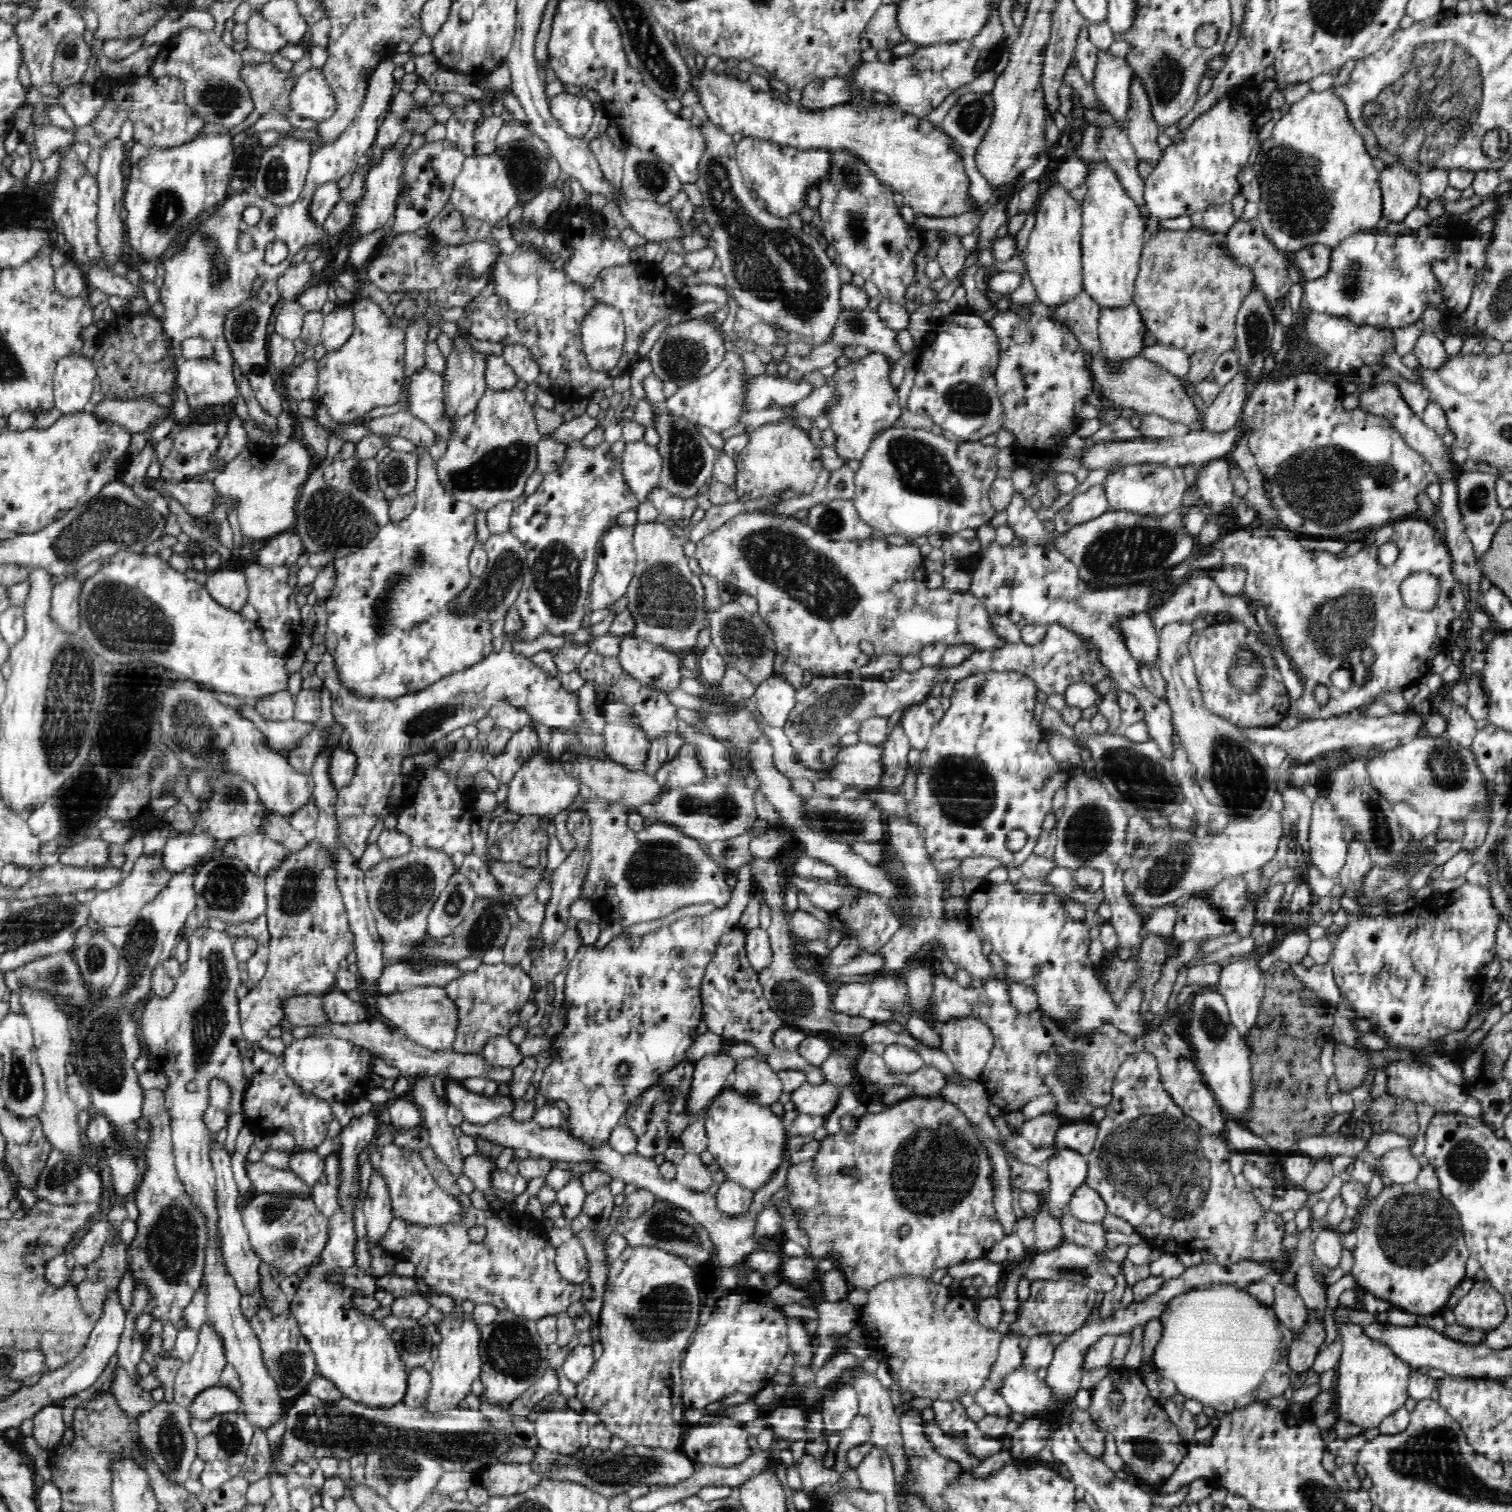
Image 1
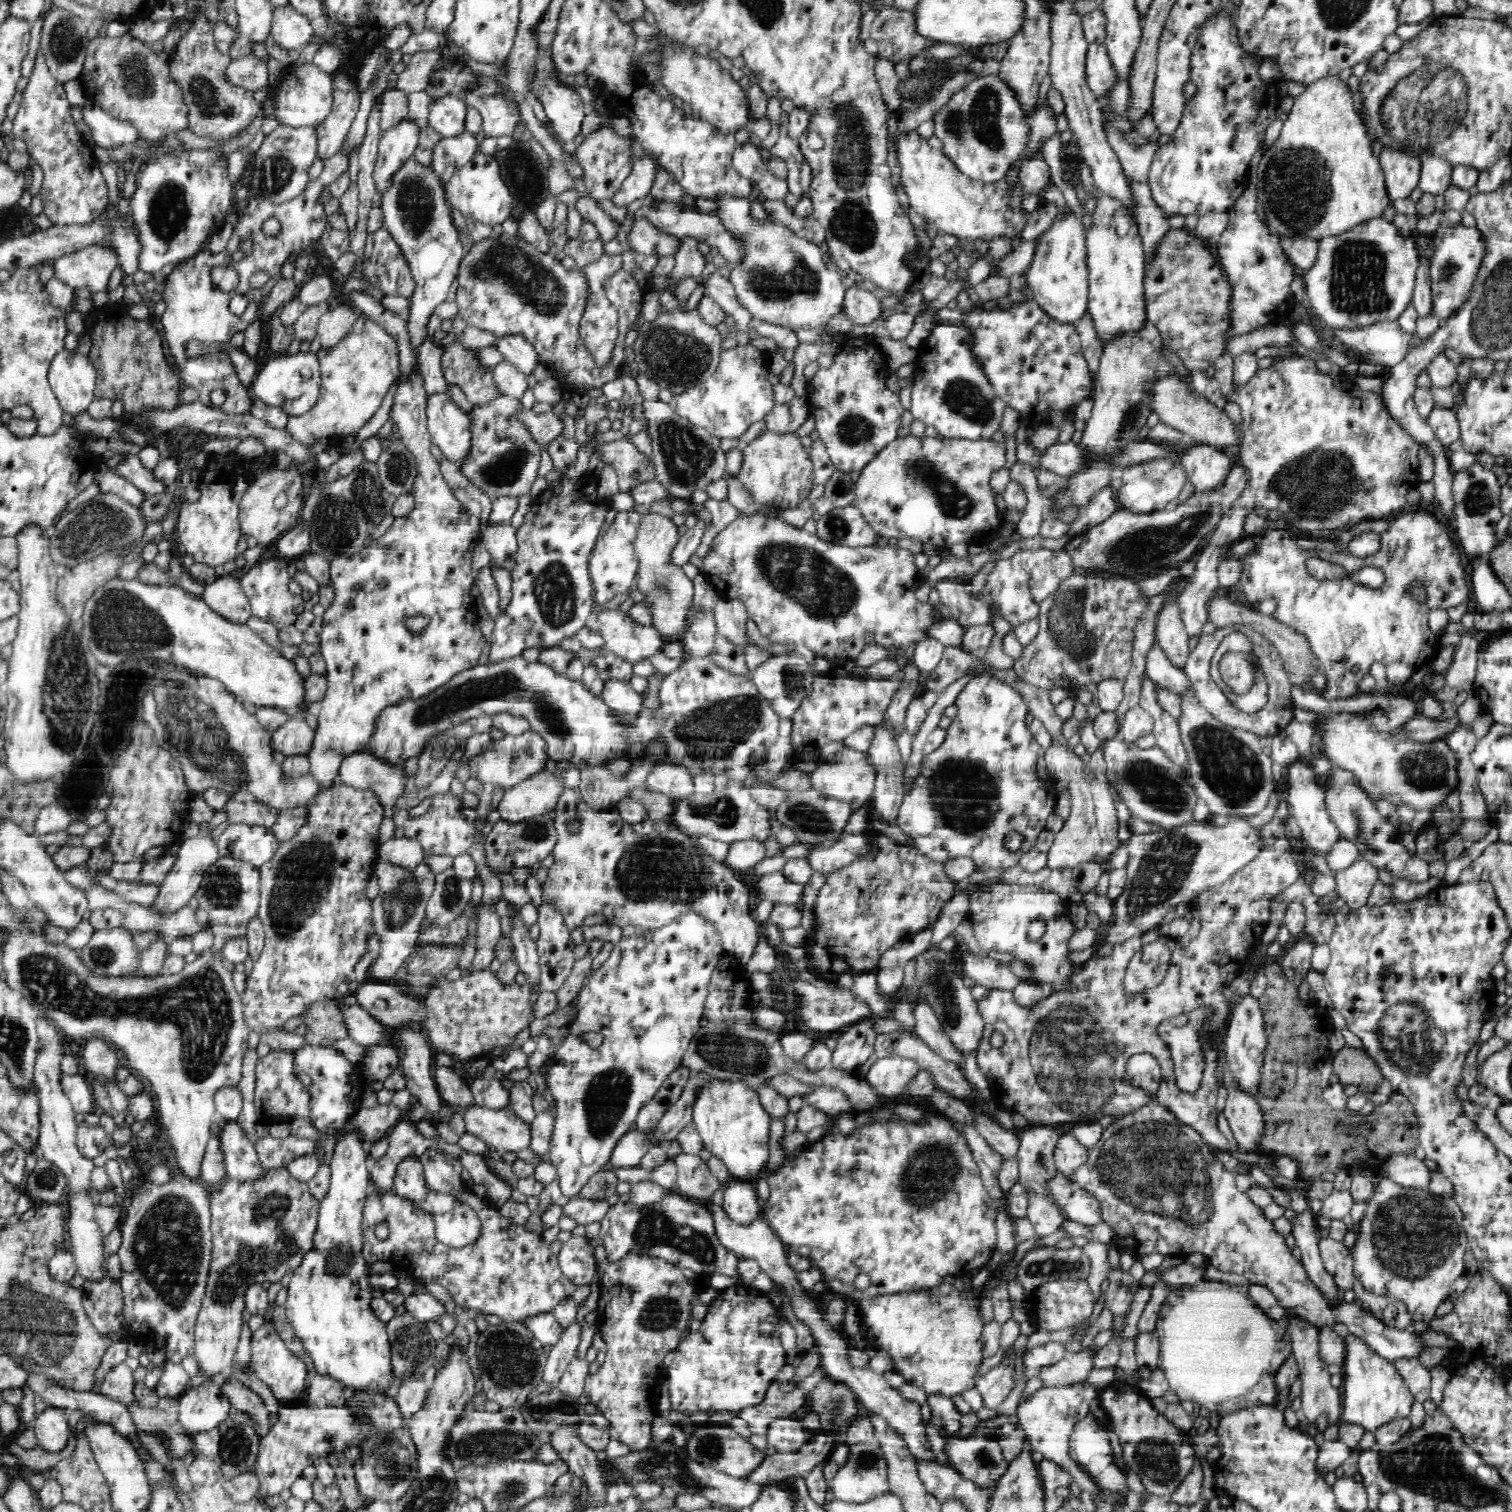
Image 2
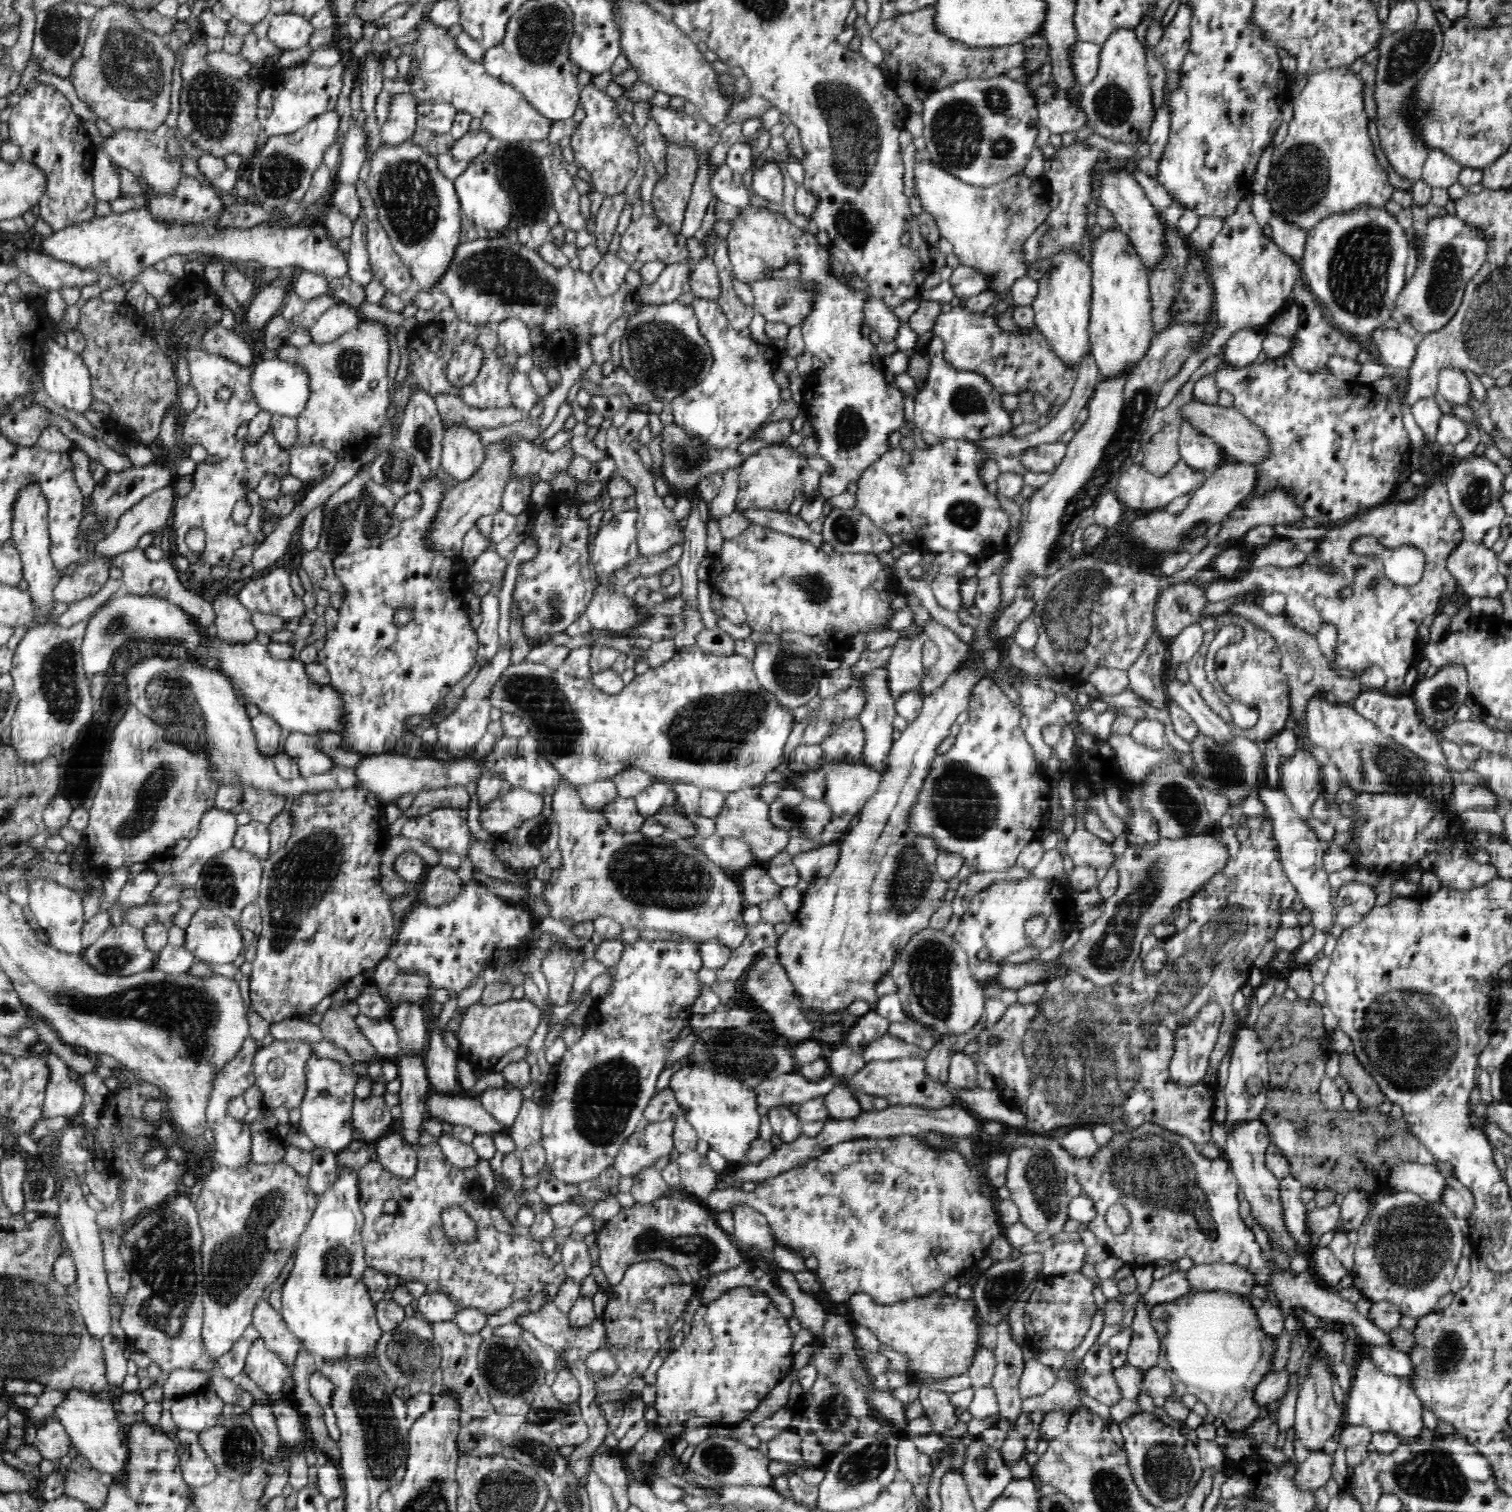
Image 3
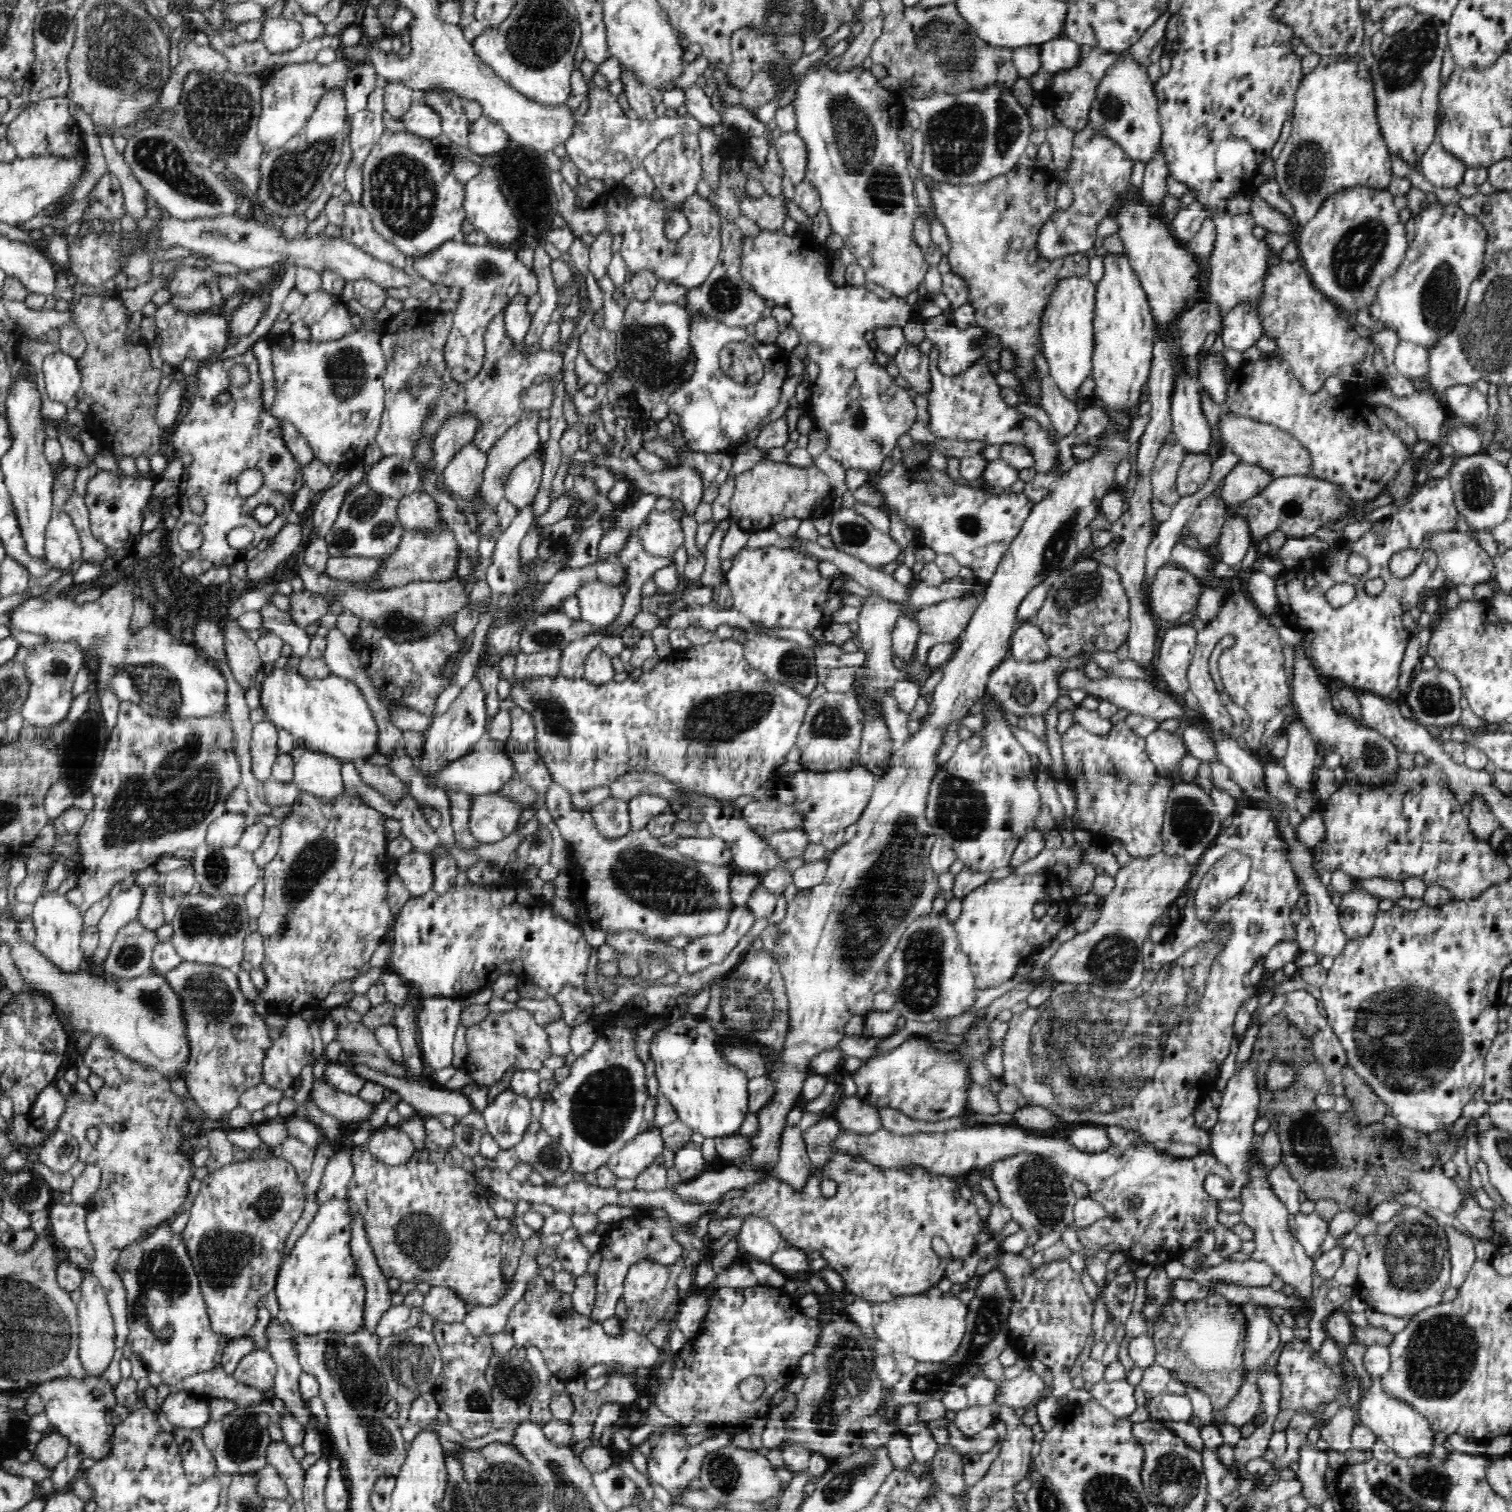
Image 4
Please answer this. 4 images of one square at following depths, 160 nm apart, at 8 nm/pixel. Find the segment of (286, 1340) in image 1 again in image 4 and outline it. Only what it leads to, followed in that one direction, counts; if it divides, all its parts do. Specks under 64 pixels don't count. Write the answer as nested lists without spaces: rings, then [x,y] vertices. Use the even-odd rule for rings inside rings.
[[[257,1349],[242,1358],[232,1375],[244,1385],[271,1394],[276,1371],[277,1364],[270,1351]]]

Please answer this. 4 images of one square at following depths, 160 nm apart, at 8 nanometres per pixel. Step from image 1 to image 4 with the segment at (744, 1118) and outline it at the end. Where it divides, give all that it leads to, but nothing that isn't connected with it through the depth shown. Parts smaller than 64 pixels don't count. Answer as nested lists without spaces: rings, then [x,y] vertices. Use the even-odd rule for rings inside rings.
[[[677,1018],[655,1034],[650,1044],[650,1057],[655,1062],[654,1074],[658,1080],[659,1091],[672,1103],[679,1119],[704,1138],[737,1134],[741,1122],[749,1113],[749,1078],[746,1073],[723,1058],[717,1042],[709,1034],[700,1029],[688,1028]]]

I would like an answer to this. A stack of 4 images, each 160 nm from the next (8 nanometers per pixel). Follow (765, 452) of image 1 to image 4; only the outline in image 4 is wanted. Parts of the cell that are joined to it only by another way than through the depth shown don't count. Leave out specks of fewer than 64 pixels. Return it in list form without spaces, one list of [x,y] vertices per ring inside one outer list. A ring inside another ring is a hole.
[[[763,459],[756,462],[752,469],[735,476],[730,519],[750,533],[771,528],[776,522],[787,518],[816,520],[833,514],[835,496],[826,474],[816,466],[796,468],[790,464]]]

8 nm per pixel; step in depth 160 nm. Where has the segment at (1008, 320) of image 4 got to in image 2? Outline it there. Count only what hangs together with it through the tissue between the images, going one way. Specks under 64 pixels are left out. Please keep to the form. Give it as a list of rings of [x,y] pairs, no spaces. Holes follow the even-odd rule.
[[[916,132],[902,136],[898,140],[898,160],[902,168],[902,186],[908,194],[910,206],[922,214],[928,223],[937,226],[943,235],[955,236],[958,240],[982,240],[990,242],[994,238],[1019,240],[1029,215],[1022,209],[1024,185],[1008,185],[1006,179],[984,184],[974,180],[957,169],[957,165],[938,148],[930,148]]]

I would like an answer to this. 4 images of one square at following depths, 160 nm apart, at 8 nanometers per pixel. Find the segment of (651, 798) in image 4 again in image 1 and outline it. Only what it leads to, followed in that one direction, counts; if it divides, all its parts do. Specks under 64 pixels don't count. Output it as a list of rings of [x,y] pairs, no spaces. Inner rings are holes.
[[[684,743],[676,758],[664,763],[655,774],[657,783],[663,788],[684,788],[701,783],[708,773],[697,759],[696,747]]]

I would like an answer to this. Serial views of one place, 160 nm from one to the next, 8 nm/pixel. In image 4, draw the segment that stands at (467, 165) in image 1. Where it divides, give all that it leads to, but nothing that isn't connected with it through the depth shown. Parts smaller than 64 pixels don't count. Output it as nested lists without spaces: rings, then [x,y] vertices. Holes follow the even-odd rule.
[[[484,166],[481,172],[463,186],[463,190],[465,218],[474,225],[476,231],[482,234],[487,242],[509,247],[521,237],[519,221],[500,190],[500,183],[496,179],[494,168]]]

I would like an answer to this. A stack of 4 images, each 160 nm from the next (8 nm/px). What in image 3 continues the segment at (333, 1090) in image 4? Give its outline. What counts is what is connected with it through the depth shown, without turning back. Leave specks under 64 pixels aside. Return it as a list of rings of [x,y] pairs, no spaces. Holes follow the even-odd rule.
[[[374,1092],[365,1099],[356,1098],[353,1100],[352,1120],[354,1128],[366,1136],[365,1143],[371,1143],[377,1138],[383,1137],[392,1131],[397,1123],[397,1121],[392,1119],[392,1115],[390,1115],[390,1107],[386,1105],[383,1094],[377,1092]]]

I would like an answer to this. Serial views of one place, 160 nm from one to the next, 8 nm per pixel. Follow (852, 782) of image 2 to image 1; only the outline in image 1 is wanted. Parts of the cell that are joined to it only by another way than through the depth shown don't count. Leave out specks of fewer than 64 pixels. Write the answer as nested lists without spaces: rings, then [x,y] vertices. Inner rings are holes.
[[[859,741],[858,744],[842,747],[836,753],[835,764],[829,769],[829,778],[838,780],[846,788],[855,786],[859,791],[878,789],[883,775],[882,753],[882,744],[874,745],[868,741]]]

